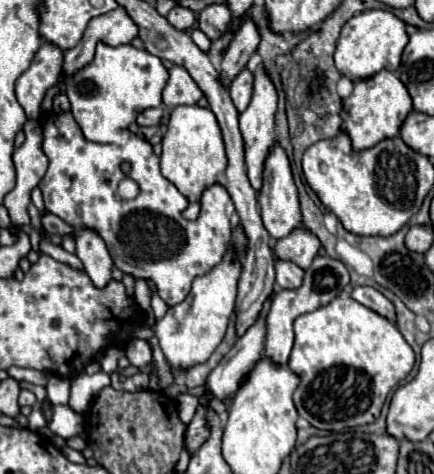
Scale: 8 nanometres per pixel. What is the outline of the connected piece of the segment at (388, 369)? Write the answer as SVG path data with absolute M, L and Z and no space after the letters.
M340 295L330 305L300 315L294 321L294 335L294 349L288 361L288 367L300 375L300 385L294 391L294 405L310 425L322 431L340 433L346 427L374 423L392 387L406 379L416 363L414 351L398 327L386 317L360 305L350 295Z

